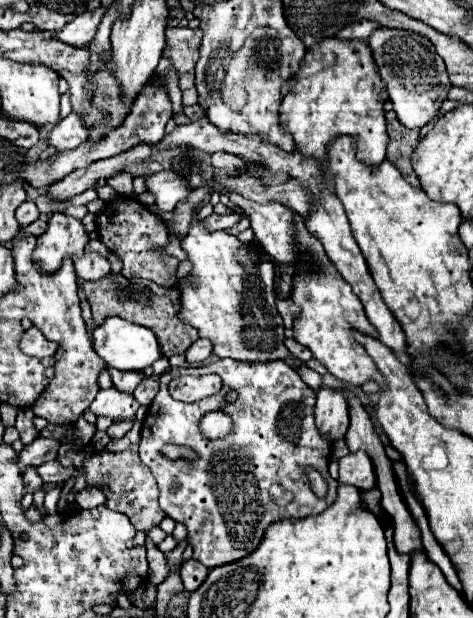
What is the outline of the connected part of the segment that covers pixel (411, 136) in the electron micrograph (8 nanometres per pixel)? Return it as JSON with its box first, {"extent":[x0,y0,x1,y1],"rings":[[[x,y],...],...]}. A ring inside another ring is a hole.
{"extent":[387,120,421,188],"rings":[[[399,120],[387,122],[387,132],[389,132],[389,162],[407,178],[407,182],[413,188],[421,188],[421,182],[417,180],[417,174],[411,168],[411,154],[419,144],[419,130],[405,128]]]}

